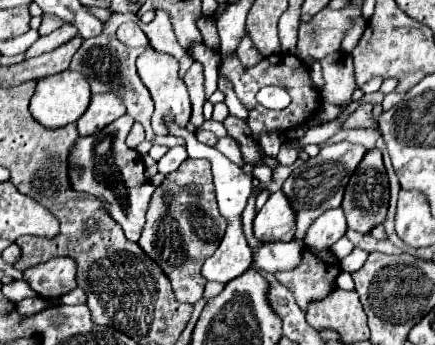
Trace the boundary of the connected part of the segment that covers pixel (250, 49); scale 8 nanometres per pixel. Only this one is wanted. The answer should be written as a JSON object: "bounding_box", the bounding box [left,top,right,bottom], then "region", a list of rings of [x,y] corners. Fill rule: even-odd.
{"bounding_box":[236,36,262,68],"region":[[[248,36],[240,42],[240,46],[238,46],[236,54],[242,64],[250,68],[255,66],[262,60],[262,54],[258,52],[257,48],[253,45],[253,42]]]}

